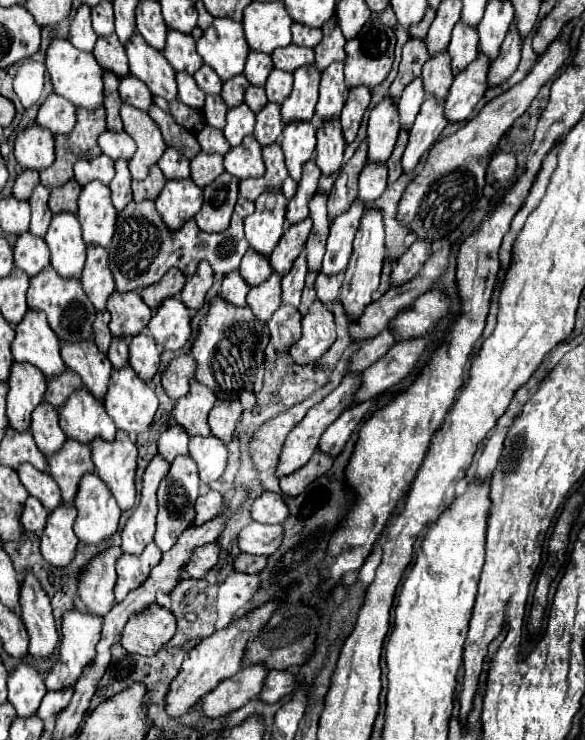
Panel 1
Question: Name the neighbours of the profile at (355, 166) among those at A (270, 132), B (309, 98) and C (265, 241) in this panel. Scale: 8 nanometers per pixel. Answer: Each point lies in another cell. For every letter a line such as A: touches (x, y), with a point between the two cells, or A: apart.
A: apart
B: apart
C: apart

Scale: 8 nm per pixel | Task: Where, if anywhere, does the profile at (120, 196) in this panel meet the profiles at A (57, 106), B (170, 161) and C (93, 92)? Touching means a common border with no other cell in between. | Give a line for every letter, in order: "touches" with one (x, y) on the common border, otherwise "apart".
A: apart
B: apart
C: apart

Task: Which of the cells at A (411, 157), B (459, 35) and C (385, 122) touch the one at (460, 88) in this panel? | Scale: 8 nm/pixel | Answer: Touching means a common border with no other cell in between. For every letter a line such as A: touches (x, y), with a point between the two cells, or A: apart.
A: touches (444, 114)
B: touches (467, 65)
C: apart

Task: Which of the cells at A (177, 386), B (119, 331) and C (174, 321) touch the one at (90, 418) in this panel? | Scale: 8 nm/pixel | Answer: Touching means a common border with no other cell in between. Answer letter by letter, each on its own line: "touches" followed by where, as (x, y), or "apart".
A: apart
B: apart
C: apart

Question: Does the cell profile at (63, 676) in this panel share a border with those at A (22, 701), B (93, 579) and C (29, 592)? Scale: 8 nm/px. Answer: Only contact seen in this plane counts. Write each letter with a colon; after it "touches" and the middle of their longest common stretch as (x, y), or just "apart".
A: touches (44, 683)
B: touches (95, 614)
C: touches (58, 644)

